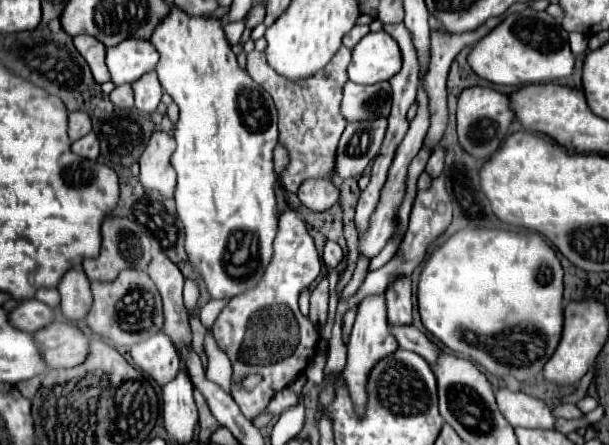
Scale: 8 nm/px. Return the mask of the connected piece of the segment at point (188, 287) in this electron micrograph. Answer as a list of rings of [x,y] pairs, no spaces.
[[[186,280],[186,284],[184,284],[184,304],[186,304],[186,308],[194,308],[194,304],[198,302],[198,284],[196,284],[196,280]]]

